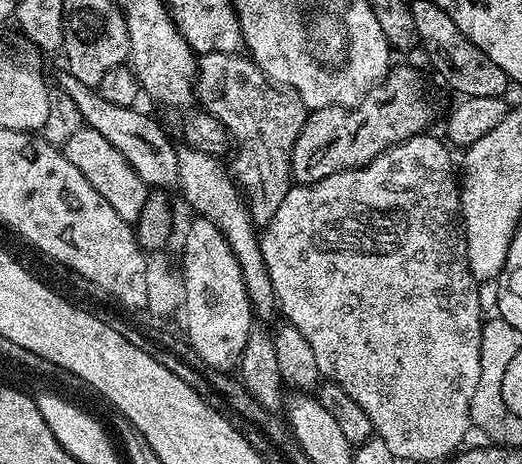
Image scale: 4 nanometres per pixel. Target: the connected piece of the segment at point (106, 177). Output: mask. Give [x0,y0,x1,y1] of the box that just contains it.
[63,126,150,222]

